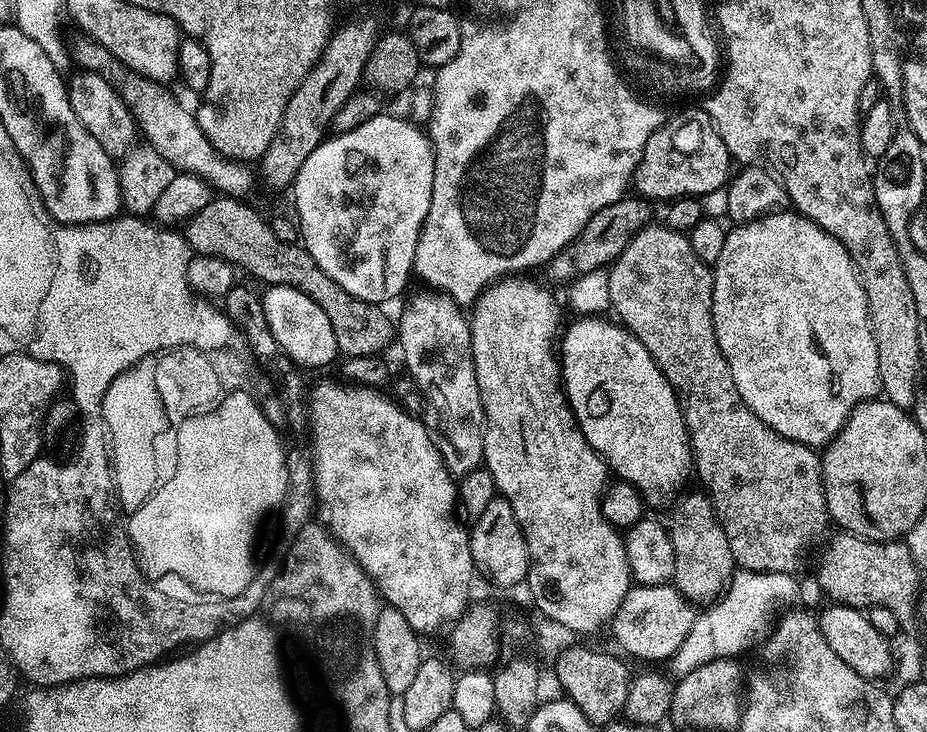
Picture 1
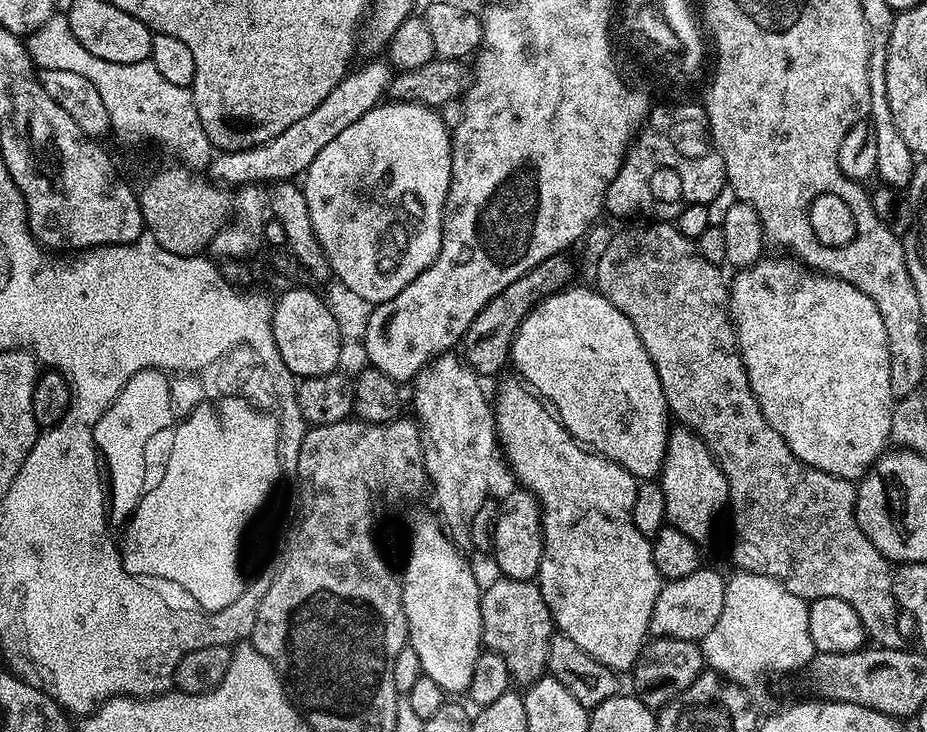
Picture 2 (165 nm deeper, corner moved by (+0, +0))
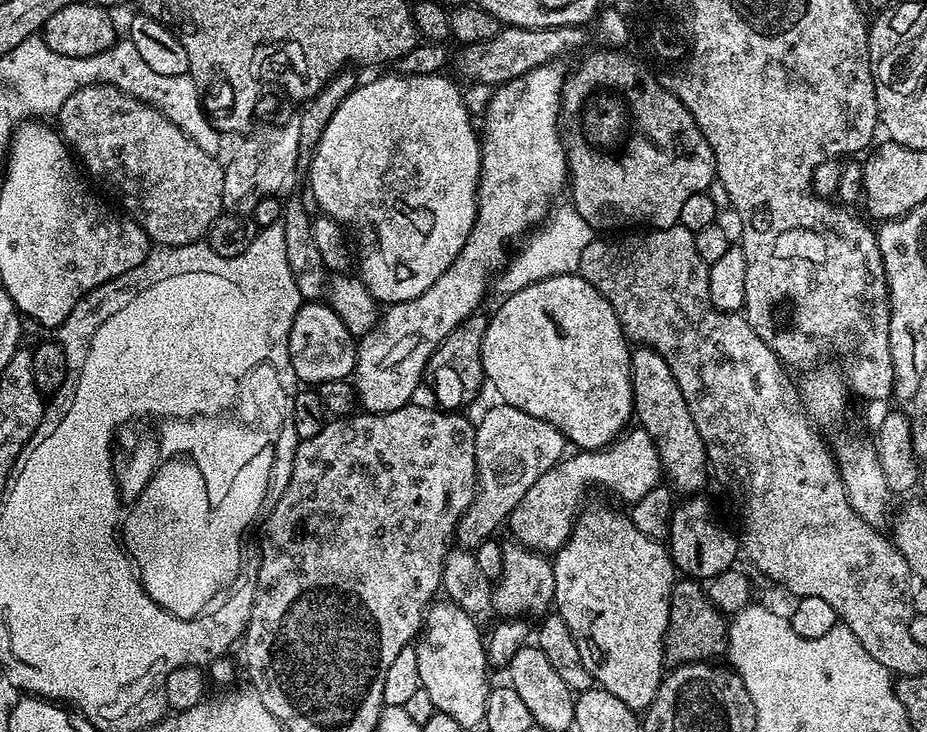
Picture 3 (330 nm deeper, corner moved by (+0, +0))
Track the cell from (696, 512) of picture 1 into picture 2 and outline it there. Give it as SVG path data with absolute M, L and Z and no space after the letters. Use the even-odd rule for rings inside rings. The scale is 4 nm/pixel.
M676 426L668 433L664 465L660 467L658 483L666 494L667 523L686 534L701 546L712 536L720 515L729 507L728 483L722 470L712 457L712 452L702 438L683 426Z

